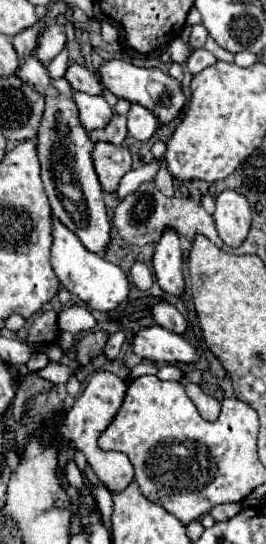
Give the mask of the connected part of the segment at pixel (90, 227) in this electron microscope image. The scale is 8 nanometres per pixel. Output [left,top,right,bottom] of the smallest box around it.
[16,55,112,251]

